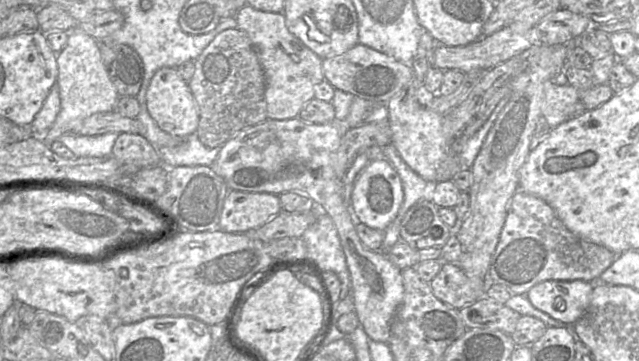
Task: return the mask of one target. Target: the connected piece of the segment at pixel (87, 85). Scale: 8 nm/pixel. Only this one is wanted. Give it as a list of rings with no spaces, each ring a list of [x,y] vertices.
[[[75,28],[70,31],[66,45],[57,54],[57,66],[60,111],[43,138],[43,142],[49,146],[62,135],[72,133],[85,118],[92,114],[115,111],[120,97],[102,61],[98,42]]]

